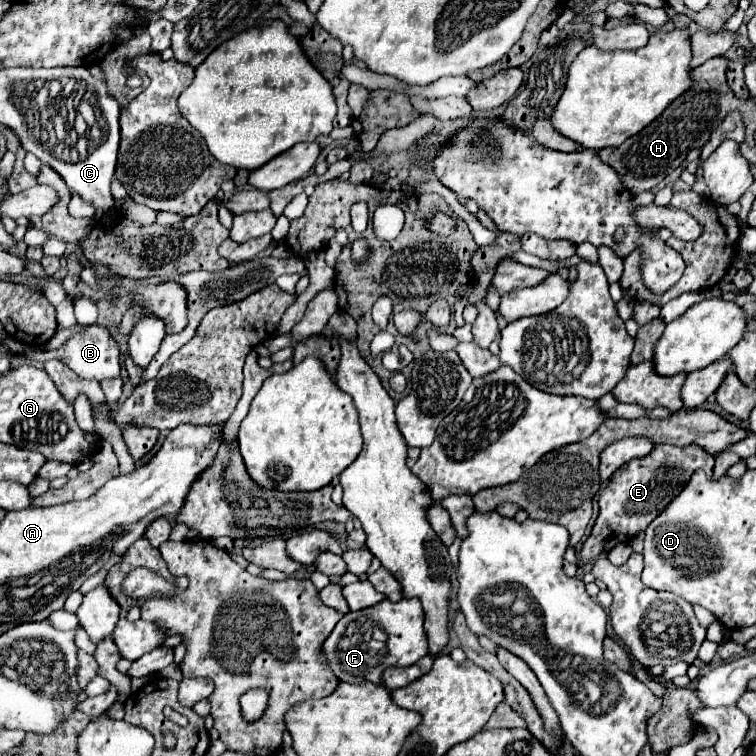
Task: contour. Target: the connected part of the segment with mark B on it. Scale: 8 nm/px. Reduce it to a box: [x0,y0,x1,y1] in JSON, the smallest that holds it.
[22,324,119,380]

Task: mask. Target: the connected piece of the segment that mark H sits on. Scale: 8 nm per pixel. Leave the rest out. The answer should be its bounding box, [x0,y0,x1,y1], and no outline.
[599,58,741,194]

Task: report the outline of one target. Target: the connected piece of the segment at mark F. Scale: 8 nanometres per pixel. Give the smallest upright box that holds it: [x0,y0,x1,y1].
[321,598,427,684]

